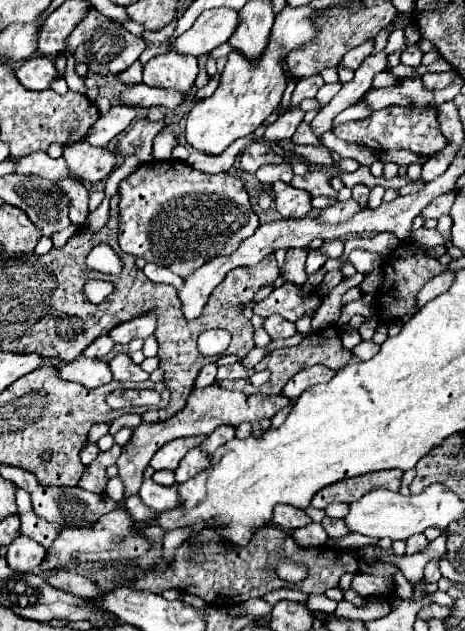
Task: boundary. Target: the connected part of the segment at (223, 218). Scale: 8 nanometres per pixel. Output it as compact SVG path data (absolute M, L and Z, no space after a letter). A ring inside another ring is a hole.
M150 161L140 165L120 183L120 231L118 243L124 253L166 265L184 277L206 261L230 255L258 229L258 217L250 207L240 179L196 171L182 161Z

